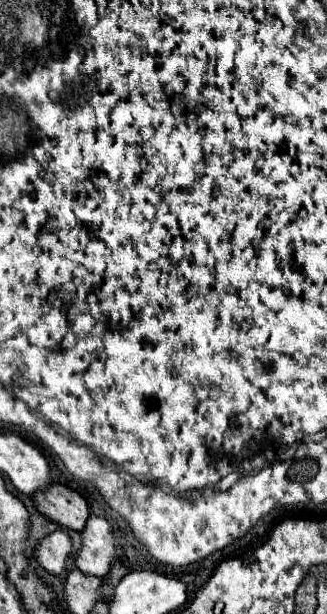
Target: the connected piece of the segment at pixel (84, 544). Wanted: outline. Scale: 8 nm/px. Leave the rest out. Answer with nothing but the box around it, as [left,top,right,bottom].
[75,515,117,577]

